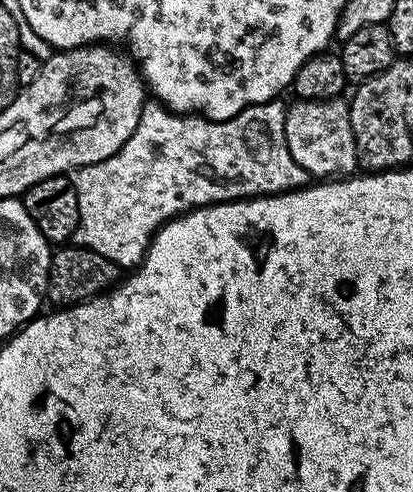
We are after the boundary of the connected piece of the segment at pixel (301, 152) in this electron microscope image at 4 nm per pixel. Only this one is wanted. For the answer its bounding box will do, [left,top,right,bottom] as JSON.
[285,96,359,180]

